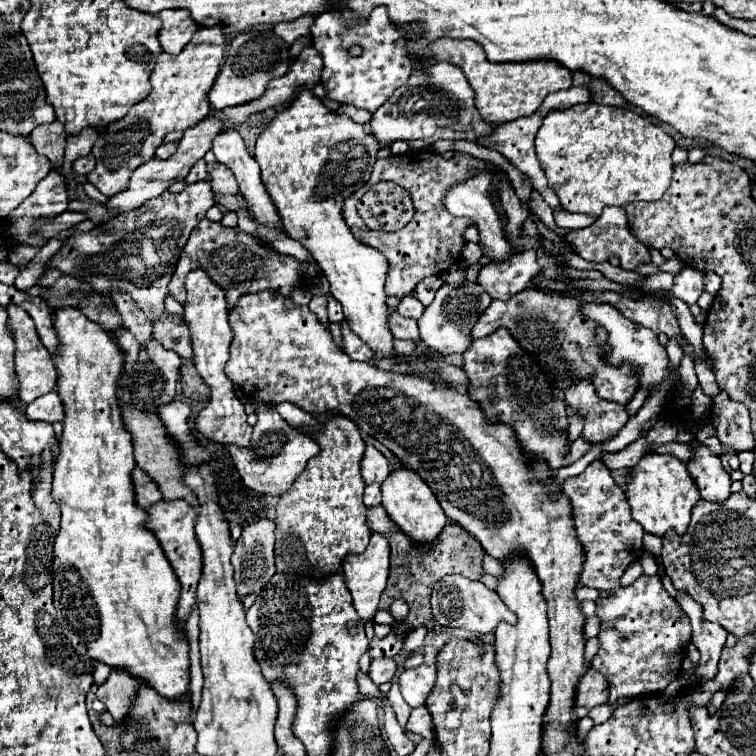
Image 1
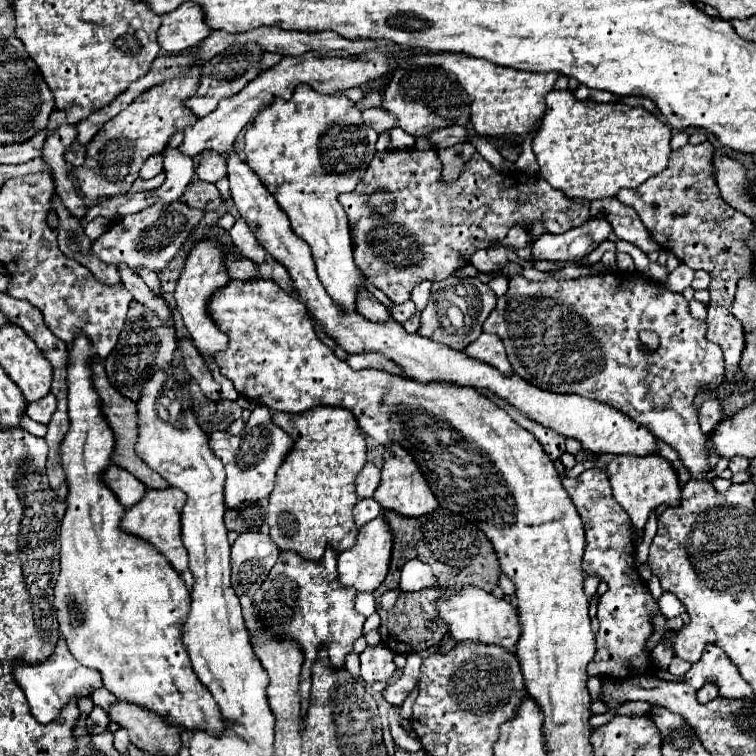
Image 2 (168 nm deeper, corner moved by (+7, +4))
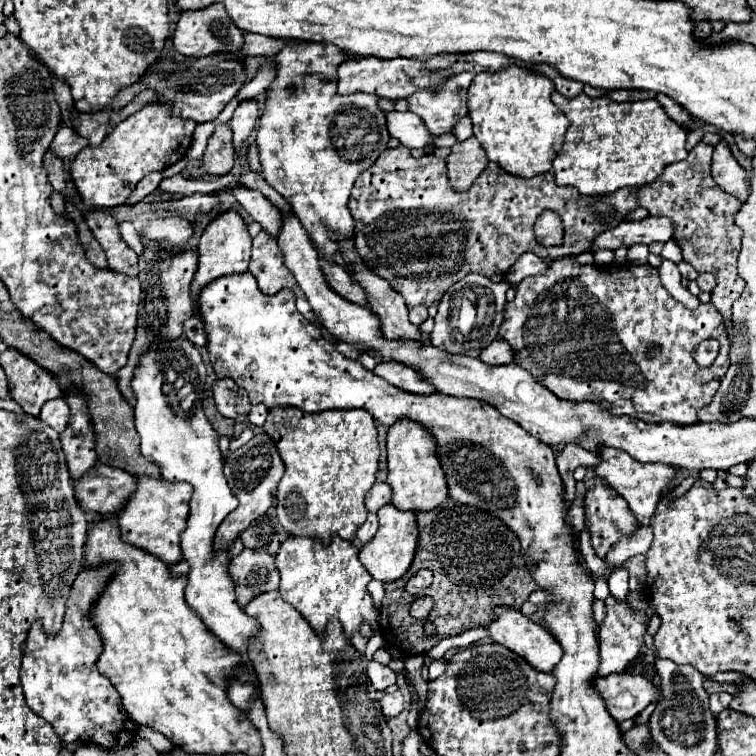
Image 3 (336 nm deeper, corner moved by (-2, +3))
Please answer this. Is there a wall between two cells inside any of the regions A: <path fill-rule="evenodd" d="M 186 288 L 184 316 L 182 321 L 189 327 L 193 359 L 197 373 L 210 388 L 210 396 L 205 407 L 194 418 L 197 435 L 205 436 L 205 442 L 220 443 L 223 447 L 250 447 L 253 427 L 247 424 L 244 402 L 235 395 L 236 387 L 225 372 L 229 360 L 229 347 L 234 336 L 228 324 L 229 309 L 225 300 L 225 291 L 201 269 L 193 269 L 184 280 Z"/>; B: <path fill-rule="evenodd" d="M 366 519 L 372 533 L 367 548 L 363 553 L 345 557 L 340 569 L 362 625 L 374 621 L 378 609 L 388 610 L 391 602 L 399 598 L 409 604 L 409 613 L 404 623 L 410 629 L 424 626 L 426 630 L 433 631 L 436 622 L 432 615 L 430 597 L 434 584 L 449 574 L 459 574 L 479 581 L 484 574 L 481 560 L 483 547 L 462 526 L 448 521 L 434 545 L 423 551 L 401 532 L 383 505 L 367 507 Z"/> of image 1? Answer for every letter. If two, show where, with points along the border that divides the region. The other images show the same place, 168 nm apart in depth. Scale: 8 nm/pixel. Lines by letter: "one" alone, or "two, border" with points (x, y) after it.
A: one
B: two, border (372, 533), (379, 532), (389, 547), (389, 568), (385, 586), (379, 596), (378, 608)

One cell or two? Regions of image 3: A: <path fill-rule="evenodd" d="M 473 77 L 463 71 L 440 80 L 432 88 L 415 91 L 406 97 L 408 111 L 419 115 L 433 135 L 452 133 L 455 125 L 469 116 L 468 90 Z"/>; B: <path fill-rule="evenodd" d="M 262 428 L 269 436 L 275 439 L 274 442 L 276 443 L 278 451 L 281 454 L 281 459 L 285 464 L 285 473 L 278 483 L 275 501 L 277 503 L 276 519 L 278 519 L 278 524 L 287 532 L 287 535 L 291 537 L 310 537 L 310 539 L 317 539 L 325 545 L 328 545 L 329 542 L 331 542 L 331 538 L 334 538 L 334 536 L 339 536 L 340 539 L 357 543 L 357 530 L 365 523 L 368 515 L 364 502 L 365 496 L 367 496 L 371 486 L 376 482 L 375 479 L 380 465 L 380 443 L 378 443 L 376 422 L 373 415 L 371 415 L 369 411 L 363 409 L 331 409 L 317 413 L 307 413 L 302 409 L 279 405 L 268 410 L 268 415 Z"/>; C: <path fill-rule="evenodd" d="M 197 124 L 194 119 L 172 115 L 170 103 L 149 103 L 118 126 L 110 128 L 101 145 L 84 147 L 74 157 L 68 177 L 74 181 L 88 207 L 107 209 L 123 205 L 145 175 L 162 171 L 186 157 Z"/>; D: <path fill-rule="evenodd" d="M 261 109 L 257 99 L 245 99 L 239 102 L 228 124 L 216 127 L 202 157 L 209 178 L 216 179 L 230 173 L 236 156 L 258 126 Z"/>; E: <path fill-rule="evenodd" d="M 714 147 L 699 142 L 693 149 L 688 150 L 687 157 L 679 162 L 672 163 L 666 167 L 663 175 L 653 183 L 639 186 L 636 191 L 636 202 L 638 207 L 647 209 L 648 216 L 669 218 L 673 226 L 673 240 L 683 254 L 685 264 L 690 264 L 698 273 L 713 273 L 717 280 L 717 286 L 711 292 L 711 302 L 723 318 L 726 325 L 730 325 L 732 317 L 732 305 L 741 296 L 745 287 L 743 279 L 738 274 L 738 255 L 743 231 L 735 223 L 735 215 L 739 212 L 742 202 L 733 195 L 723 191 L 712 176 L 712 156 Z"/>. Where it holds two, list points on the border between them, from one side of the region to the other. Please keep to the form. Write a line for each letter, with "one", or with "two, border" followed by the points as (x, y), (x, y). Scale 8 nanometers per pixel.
A: one
B: one
C: one
D: two, border (228, 124), (227, 127), (231, 131), (231, 145), (236, 155)
E: one

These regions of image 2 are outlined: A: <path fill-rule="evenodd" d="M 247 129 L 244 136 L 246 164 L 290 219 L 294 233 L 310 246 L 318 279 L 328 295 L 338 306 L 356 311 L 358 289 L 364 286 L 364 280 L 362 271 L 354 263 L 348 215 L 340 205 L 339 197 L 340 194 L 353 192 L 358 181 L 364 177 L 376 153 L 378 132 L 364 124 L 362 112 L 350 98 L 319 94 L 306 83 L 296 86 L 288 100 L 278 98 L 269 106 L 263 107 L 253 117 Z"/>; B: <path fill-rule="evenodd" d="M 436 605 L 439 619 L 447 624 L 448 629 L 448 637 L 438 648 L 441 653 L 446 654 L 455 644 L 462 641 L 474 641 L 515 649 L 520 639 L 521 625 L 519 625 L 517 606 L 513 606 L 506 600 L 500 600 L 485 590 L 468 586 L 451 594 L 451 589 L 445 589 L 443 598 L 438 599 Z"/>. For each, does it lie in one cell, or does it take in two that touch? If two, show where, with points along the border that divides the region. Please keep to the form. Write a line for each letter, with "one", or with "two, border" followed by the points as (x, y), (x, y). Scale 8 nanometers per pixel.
A: one
B: one

